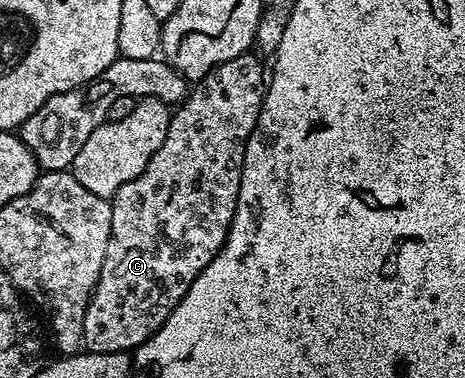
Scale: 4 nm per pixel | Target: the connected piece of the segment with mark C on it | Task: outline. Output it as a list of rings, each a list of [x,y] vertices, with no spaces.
[[[246,52],[196,79],[184,102],[172,111],[167,140],[159,144],[159,152],[151,156],[147,168],[143,168],[135,180],[123,184],[123,188],[113,193],[111,240],[107,244],[107,256],[97,286],[87,304],[87,316],[83,316],[81,341],[88,353],[114,354],[133,350],[146,342],[165,325],[167,316],[171,316],[179,300],[183,300],[195,276],[199,276],[220,252],[235,216],[247,140],[265,101],[267,66],[260,60],[256,53]]]

